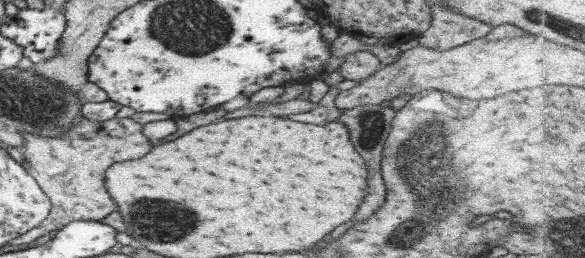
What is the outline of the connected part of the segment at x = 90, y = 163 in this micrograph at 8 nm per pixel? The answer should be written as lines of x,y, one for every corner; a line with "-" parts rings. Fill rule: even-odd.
80,115
76,120
72,120
70,126
71,128
66,128
66,132
62,132
62,136
66,134
64,138
50,136
36,138
32,134
24,134
24,164
22,166
38,182
42,192
50,199
48,218
45,218
44,222
36,227
36,230
40,230
40,234
34,238
44,236
50,230
58,230
62,226
66,226
68,222
76,220
100,221
110,212
118,211
118,205
114,204
114,199
108,195
108,191
104,187
105,170
111,164
140,158
146,152
150,152
150,148
152,148
152,142
142,133
143,125
130,117
123,119
114,117
111,123
99,124

